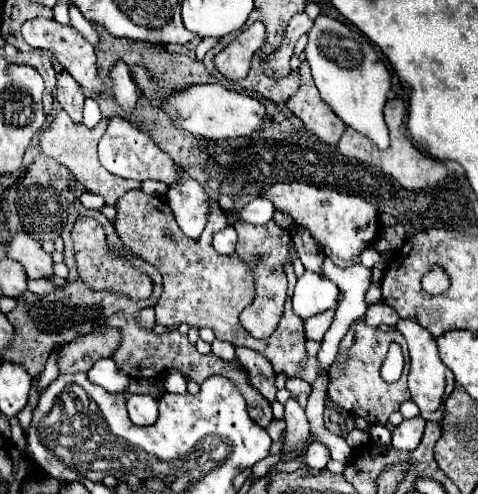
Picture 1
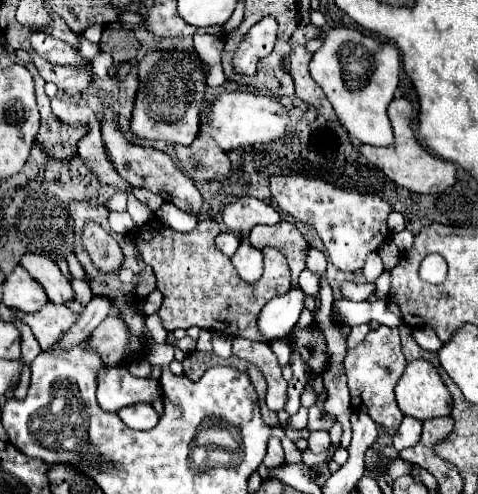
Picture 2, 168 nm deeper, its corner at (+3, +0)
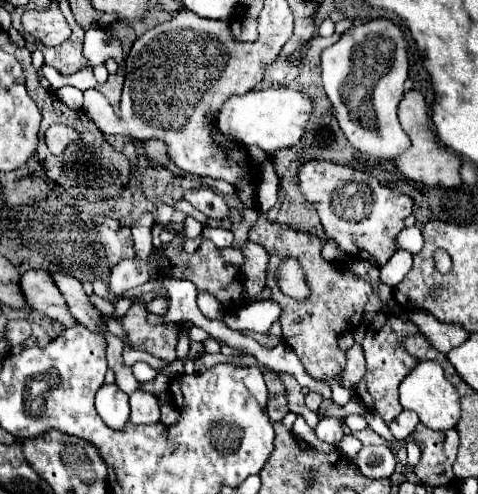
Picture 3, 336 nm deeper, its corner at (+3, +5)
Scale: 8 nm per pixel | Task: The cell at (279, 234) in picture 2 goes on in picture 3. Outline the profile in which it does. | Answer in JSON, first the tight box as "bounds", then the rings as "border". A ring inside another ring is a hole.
{"bounds":[249,161,371,381],"border":[[[265,161],[261,165],[257,189],[255,189],[255,209],[259,211],[259,219],[249,229],[249,239],[255,243],[261,243],[269,251],[267,285],[273,289],[275,301],[283,307],[283,319],[279,319],[283,338],[291,339],[291,349],[297,353],[297,357],[301,359],[301,363],[305,365],[307,373],[313,379],[319,379],[319,381],[335,379],[337,373],[345,369],[345,353],[337,347],[337,337],[341,333],[353,331],[361,323],[363,307],[371,295],[371,285],[365,279],[355,277],[351,271],[339,269],[333,263],[327,263],[321,257],[321,241],[317,235],[295,231],[287,225],[269,221],[267,213],[277,203],[277,191],[279,191],[277,175],[273,171],[271,161]],[[290,257],[299,261],[305,273],[305,281],[309,281],[309,297],[305,301],[285,297],[277,285],[276,271]]]}

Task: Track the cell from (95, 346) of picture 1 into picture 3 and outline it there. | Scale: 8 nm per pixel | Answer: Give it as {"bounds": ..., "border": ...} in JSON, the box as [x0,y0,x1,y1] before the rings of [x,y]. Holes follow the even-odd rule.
{"bounds":[117,303,179,361],"border":[[[133,303],[133,307],[117,317],[125,331],[125,345],[133,349],[147,351],[163,361],[175,361],[175,345],[179,327],[175,323],[169,325],[149,325],[145,303]]]}

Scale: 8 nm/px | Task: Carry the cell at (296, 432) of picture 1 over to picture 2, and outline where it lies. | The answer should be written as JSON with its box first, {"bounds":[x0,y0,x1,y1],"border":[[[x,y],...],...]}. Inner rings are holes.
{"bounds":[309,404,337,430],"border":[[[317,404],[309,408],[309,428],[311,430],[329,430],[335,422],[337,422],[335,416],[329,416],[323,410],[319,410]]]}

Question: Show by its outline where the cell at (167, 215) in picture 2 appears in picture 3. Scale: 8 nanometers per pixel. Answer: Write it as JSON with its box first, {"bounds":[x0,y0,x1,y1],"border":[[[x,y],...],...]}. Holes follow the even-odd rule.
{"bounds":[183,217,203,239],"border":[[[187,217],[183,222],[183,233],[188,239],[199,237],[203,231],[203,225],[195,217]]]}

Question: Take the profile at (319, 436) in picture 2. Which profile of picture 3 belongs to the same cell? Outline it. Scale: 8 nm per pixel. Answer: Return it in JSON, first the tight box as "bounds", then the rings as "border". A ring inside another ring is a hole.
{"bounds":[315,417,343,445],"border":[[[333,417],[321,419],[319,425],[315,427],[315,435],[317,435],[319,441],[325,441],[325,443],[331,443],[331,445],[337,445],[337,443],[343,439],[341,419],[333,419]]]}

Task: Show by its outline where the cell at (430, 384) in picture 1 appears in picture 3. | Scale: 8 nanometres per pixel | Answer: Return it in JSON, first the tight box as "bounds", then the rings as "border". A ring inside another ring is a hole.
{"bounds":[399,361,461,431],"border":[[[419,361],[419,365],[413,367],[413,371],[405,377],[405,381],[401,381],[399,399],[401,399],[403,409],[415,411],[421,423],[431,429],[437,429],[437,431],[453,429],[459,421],[459,413],[461,413],[459,395],[455,387],[445,379],[443,367],[437,361]]]}

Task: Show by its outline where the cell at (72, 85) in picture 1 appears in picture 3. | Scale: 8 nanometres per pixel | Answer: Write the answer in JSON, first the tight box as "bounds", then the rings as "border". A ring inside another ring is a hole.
{"bounds":[33,19,87,75],"border":[[[71,19],[69,25],[73,29],[69,41],[57,45],[57,47],[45,47],[39,41],[33,41],[37,45],[37,49],[43,53],[45,63],[55,67],[63,75],[71,75],[71,73],[77,73],[87,67],[87,59],[83,55],[83,29],[75,23],[75,19]]]}

